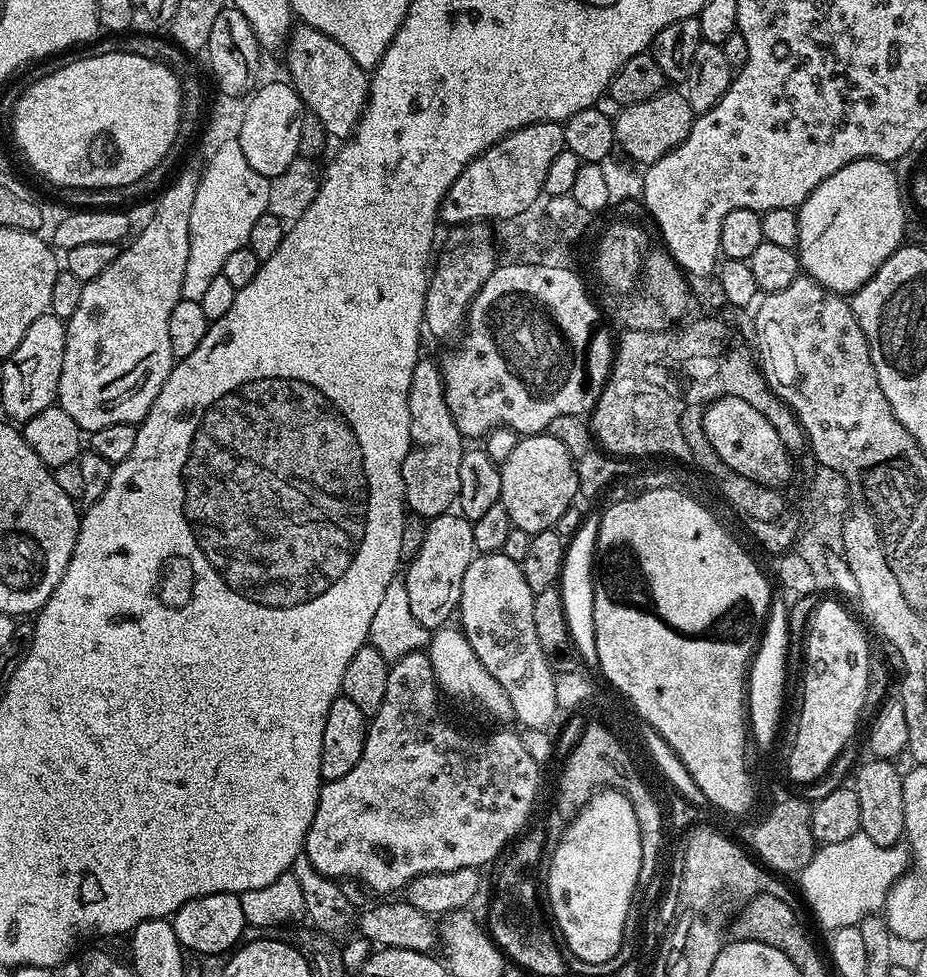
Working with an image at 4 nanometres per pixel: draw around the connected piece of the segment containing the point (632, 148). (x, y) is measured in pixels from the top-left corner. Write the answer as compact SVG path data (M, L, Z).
M665 90L644 103L629 104L615 113L616 142L619 151L647 166L658 161L683 142L692 128L696 113L681 91Z

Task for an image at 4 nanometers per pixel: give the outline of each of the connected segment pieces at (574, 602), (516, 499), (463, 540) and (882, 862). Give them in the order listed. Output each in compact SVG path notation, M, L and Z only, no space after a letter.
M587 513L582 526L569 537L565 545L563 572L560 575L559 589L562 594L563 609L566 611L568 635L573 647L577 648L583 660L592 668L599 665L597 658L597 636L594 630L594 592L597 536L600 529L599 513Z
M528 434L517 439L513 453L506 458L500 470L502 478L502 494L500 503L506 506L506 514L510 514L513 528L521 528L527 532L541 532L547 528L555 528L558 518L566 514L566 506L570 506L578 496L578 474L574 458L558 442L558 438L547 434Z
M449 510L443 516L434 516L427 521L422 538L422 546L418 554L407 561L406 571L402 579L406 586L406 594L410 594L410 610L414 610L414 618L422 622L430 630L443 628L453 619L454 613L460 607L460 595L462 594L462 578L466 578L466 566L470 566L472 557L477 555L474 546L474 530L472 521L466 517Z
M857 834L846 838L846 842L817 847L810 862L800 869L798 879L817 922L827 930L835 930L859 925L861 920L879 913L893 882L904 875L909 864L907 847L883 848Z

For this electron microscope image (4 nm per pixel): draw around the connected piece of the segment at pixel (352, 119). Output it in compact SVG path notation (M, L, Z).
M297 23L286 41L288 76L296 93L304 99L305 109L322 122L329 137L347 138L356 130L356 124L368 102L369 73L334 38L308 24Z

